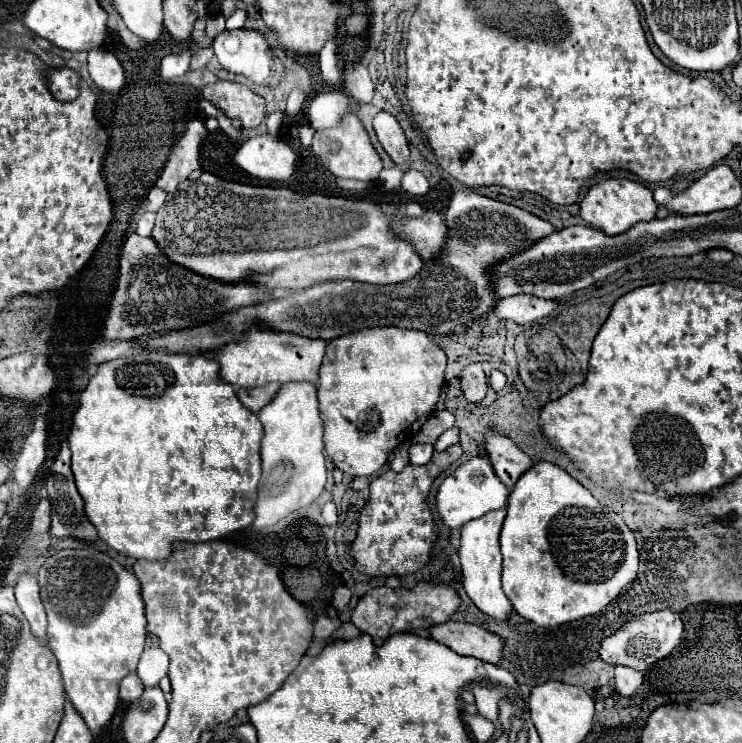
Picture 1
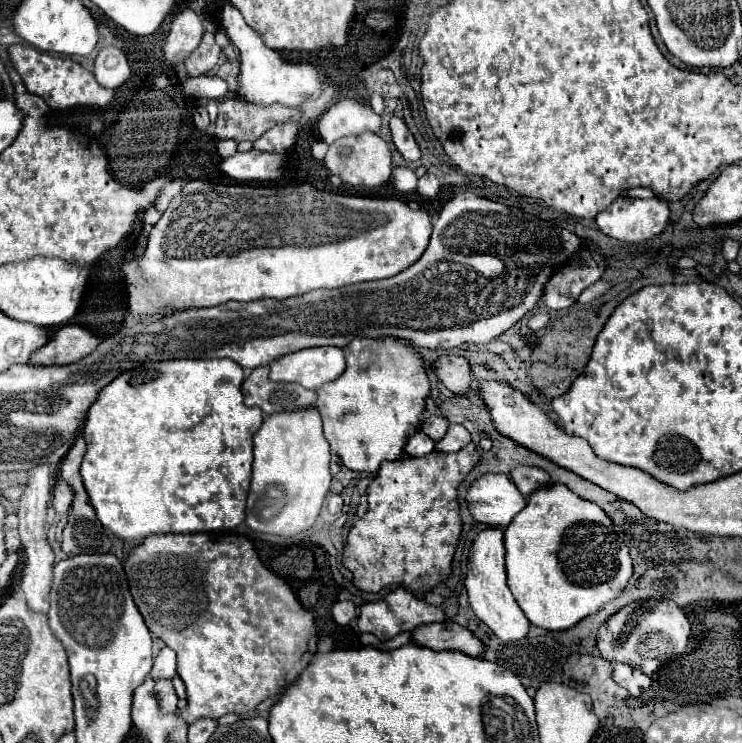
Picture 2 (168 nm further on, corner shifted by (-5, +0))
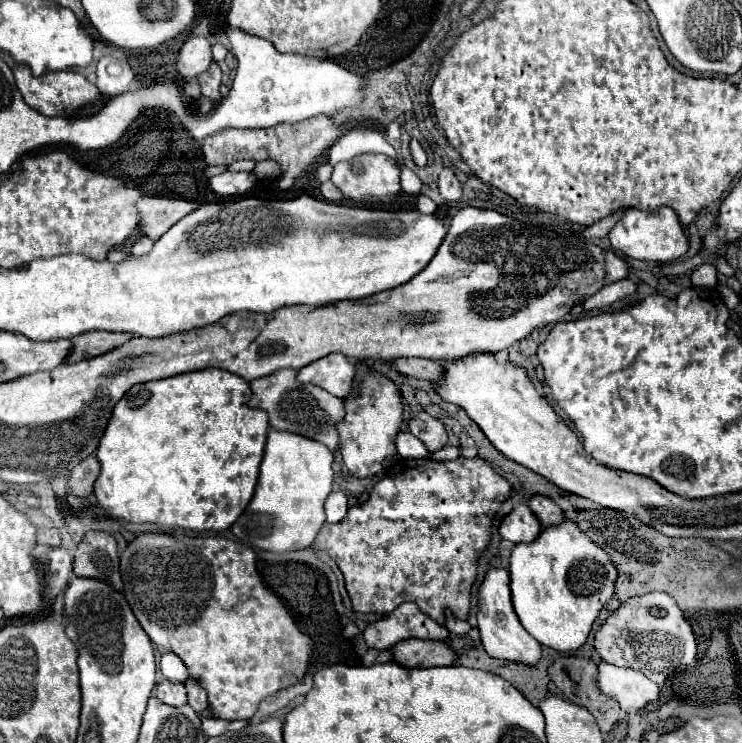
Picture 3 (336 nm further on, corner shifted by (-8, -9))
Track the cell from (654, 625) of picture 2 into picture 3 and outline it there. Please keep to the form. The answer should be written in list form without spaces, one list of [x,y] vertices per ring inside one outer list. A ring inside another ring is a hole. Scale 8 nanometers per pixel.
[[[651,592],[627,600],[617,612],[607,616],[595,634],[595,650],[605,662],[639,670],[649,680],[663,684],[673,668],[695,660],[697,640],[675,600],[663,592]]]

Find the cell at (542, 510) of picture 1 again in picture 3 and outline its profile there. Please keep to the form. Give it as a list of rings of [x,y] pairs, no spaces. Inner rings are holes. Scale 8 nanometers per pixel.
[[[565,516],[561,524],[543,526],[537,540],[515,544],[509,576],[513,608],[523,628],[543,646],[569,652],[585,644],[591,624],[615,594],[619,572],[611,556],[581,532],[577,520]]]

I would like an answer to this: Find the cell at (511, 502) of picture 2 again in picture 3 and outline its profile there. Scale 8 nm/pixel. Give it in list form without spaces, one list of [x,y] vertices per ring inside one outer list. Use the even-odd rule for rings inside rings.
[[[523,502],[515,504],[515,508],[507,516],[503,516],[503,520],[499,524],[501,538],[511,540],[513,544],[531,542],[537,538],[539,532],[541,532],[541,522],[529,510],[529,506]]]

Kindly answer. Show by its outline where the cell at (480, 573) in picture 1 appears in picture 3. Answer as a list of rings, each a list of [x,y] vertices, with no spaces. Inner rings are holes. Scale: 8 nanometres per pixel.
[[[501,566],[491,568],[485,574],[483,584],[477,592],[477,628],[483,640],[483,646],[489,656],[515,660],[529,666],[535,666],[541,658],[541,644],[521,626],[513,604],[511,604],[511,588],[509,588],[509,572]]]

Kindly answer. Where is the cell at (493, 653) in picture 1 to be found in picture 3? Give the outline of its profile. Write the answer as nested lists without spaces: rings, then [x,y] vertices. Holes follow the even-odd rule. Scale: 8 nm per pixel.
[[[403,640],[393,648],[397,664],[405,668],[429,668],[429,666],[449,666],[457,660],[457,654],[437,640]]]

